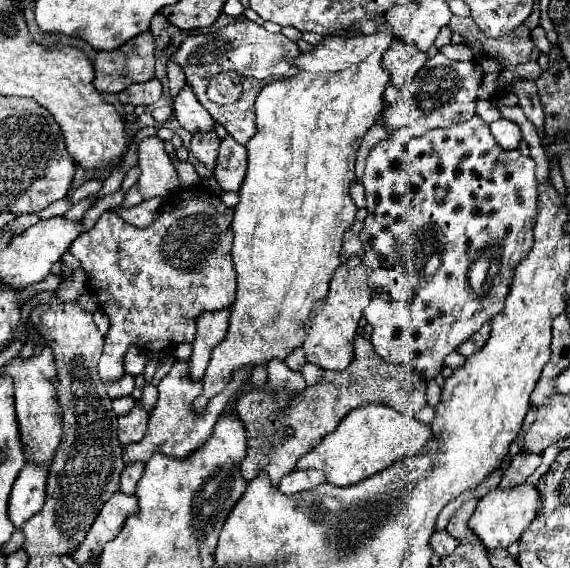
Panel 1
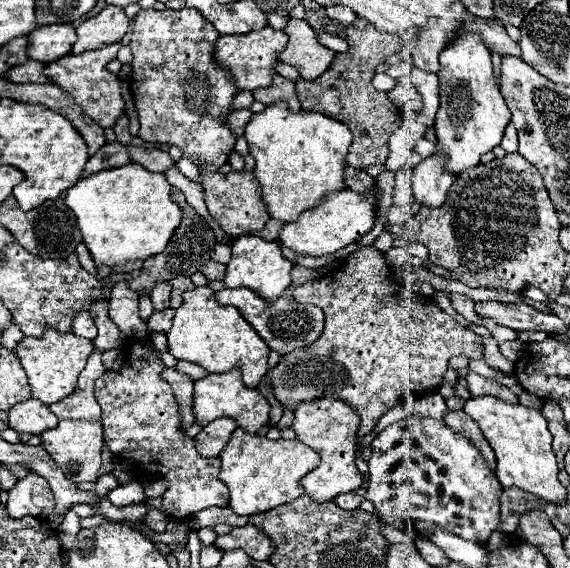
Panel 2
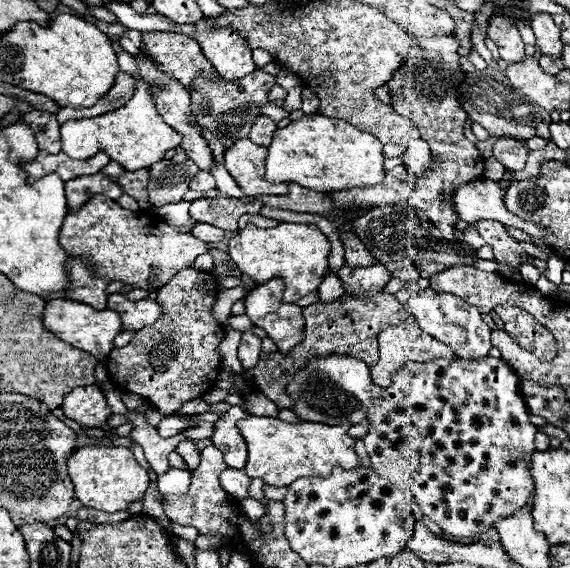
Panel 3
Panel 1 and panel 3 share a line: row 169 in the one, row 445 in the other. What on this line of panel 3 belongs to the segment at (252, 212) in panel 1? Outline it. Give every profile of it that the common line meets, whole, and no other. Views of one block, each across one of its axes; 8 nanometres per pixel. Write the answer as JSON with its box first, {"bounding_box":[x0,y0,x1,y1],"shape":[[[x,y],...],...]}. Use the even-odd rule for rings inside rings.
{"bounding_box":[238,416,360,486],"shape":[[[248,416],[238,422],[238,430],[248,444],[246,474],[262,478],[268,486],[288,486],[304,476],[328,476],[334,466],[352,470],[360,466],[354,452],[354,438],[348,436],[350,424],[320,424],[320,422],[284,422],[270,416]]]}

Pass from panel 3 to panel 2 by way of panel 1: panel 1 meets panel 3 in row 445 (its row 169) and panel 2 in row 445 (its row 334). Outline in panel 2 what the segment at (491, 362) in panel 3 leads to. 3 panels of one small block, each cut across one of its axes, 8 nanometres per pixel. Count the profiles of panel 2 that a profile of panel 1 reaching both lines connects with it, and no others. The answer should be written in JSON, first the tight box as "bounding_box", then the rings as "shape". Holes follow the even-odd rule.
{"bounding_box":[366,414,500,542],"shape":[[[410,414],[390,424],[372,440],[368,468],[370,486],[366,500],[376,506],[382,522],[406,534],[428,538],[430,528],[438,526],[464,540],[480,542],[498,530],[500,482],[468,438],[454,434],[442,422]]]}

